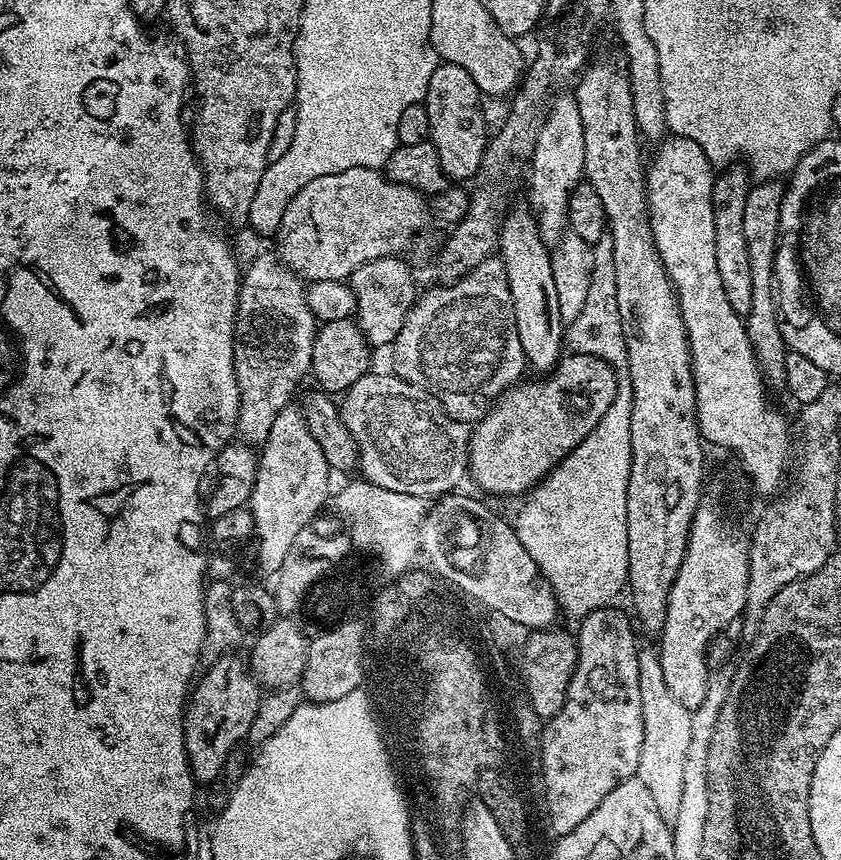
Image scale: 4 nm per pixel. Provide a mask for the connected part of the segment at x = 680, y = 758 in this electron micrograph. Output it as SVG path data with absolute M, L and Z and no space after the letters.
M641 647L638 660L638 691L642 694L642 754L638 758L638 770L635 779L650 790L658 814L671 822L678 814L678 805L682 799L682 769L686 753L690 747L690 722L694 714L678 702L666 687L666 678L662 678L662 662L655 651Z

